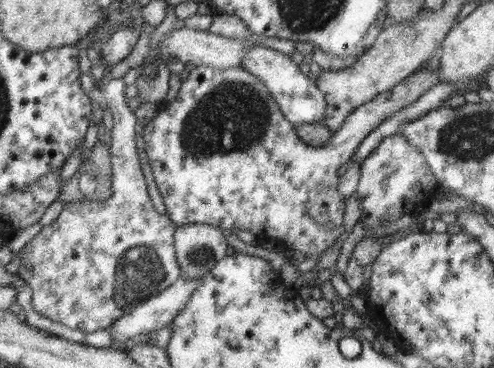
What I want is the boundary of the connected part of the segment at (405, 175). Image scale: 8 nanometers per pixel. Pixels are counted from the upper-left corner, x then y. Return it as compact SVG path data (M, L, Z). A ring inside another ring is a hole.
M393 134L361 162L360 179L355 196L362 202L359 218L374 232L379 226L398 220L404 214L420 215L435 202L440 188L422 153L403 134Z

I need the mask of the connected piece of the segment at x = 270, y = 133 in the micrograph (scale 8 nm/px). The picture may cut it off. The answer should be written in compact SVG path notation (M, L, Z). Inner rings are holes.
M192 65L184 74L180 92L164 106L164 112L170 116L154 116L149 124L142 126L145 152L166 212L176 226L205 224L222 231L246 230L257 236L258 243L282 240L286 249L316 257L332 248L344 232L345 199L336 190L338 168L352 160L360 143L386 118L412 106L412 102L439 83L438 69L410 75L390 91L382 92L354 109L325 146L313 147L297 135L294 125L286 121L274 97L256 76L240 68L220 70Z

